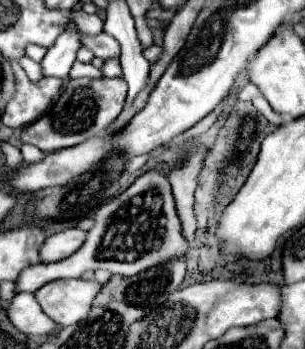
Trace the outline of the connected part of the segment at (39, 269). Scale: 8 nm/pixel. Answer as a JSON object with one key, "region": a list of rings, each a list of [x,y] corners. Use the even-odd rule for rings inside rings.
{"region":[[[148,170],[134,180],[120,196],[108,200],[92,214],[94,226],[88,230],[84,244],[72,256],[50,262],[32,264],[20,272],[16,280],[18,292],[36,292],[44,284],[60,278],[80,278],[86,270],[104,268],[112,274],[134,276],[146,268],[152,268],[170,258],[178,258],[186,252],[186,242],[180,234],[180,220],[176,216],[174,198],[170,192],[168,178],[158,170]]]}

